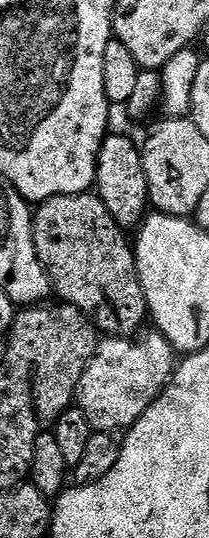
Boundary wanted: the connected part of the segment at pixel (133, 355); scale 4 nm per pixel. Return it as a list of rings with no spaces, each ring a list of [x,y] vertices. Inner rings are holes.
[[[151,335],[145,340],[110,336],[97,343],[94,358],[90,358],[88,369],[76,387],[75,398],[75,403],[95,431],[116,434],[119,428],[131,428],[168,387],[174,371],[174,349],[164,336]]]

